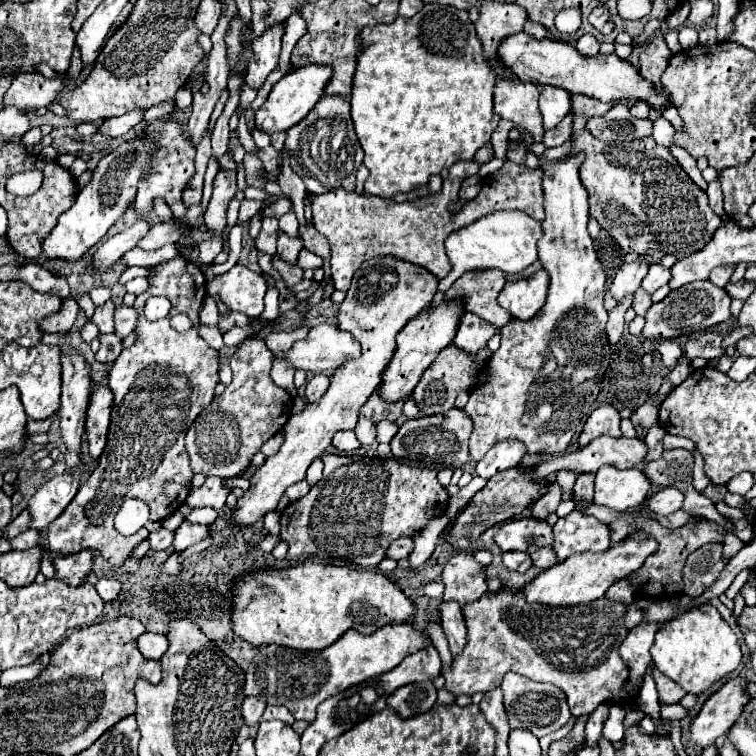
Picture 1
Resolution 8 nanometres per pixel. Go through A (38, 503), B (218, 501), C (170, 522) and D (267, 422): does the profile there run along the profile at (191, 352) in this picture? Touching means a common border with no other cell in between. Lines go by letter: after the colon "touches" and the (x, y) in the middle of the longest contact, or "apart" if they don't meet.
A: touches (64, 508)
B: touches (187, 494)
C: touches (174, 511)
D: touches (187, 432)

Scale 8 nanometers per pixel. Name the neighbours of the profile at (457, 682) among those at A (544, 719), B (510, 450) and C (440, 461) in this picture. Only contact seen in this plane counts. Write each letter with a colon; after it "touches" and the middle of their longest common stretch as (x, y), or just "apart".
A: touches (540, 682)
B: apart
C: apart

